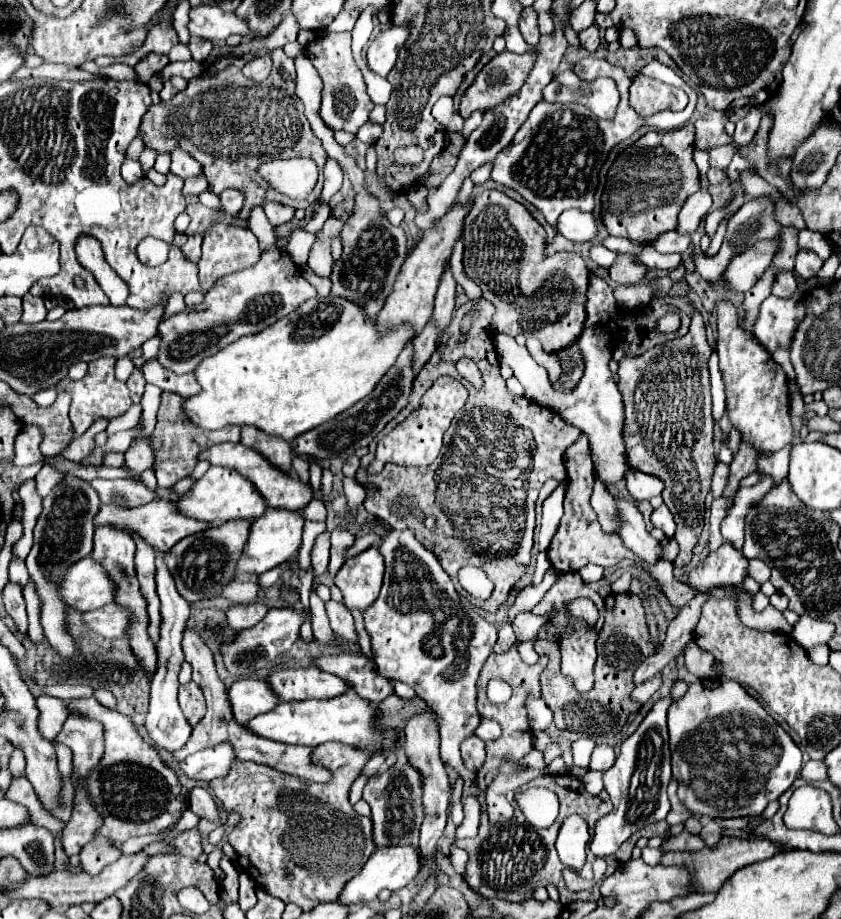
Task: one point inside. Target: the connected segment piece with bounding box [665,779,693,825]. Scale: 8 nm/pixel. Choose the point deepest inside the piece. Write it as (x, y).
(679, 813)

